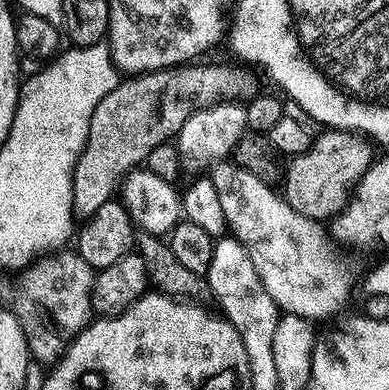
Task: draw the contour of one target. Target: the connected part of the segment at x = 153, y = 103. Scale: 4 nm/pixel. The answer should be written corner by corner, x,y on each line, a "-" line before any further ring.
197,65
166,67
164,71
147,71
143,75
122,78
117,87
111,89
111,93
107,93
99,105
95,105
95,113
91,113
89,136
73,167
73,213
78,220
90,219
99,205
114,198
113,190
116,187
118,190
119,181
124,180
130,171
140,168
155,145
163,145
180,136
183,121
187,121
187,117
191,117
191,113
198,108
232,97
245,101
258,94
259,87
243,71
236,71
233,67
193,66

